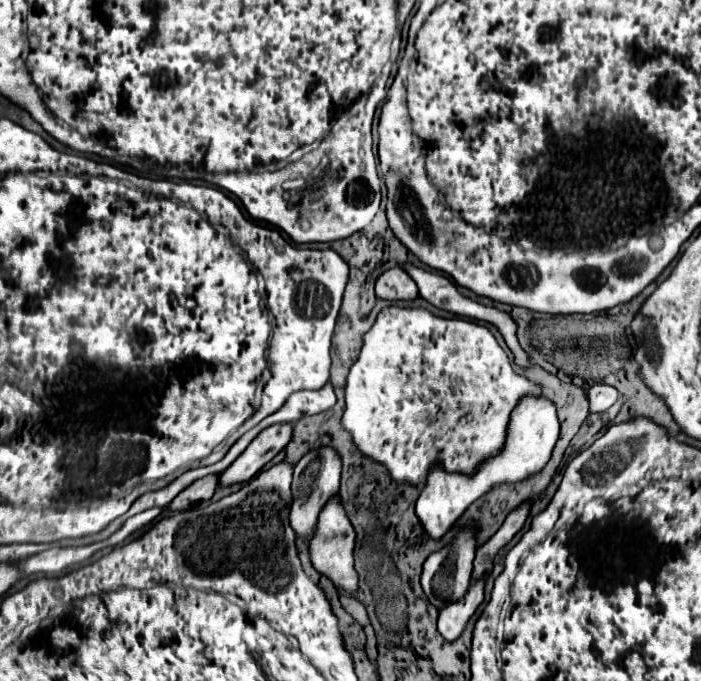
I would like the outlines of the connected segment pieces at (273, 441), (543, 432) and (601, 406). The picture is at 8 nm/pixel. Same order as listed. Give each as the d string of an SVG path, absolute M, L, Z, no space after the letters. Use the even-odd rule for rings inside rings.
M281 422L261 430L245 452L221 474L221 486L251 480L277 452L281 452L293 436L293 424Z
M529 394L521 396L517 408L513 408L509 414L503 448L495 456L483 460L483 464L479 464L473 476L445 472L441 464L433 466L417 498L417 516L427 534L431 538L441 538L451 528L451 524L467 510L467 506L473 504L479 496L483 496L487 490L491 490L495 484L521 482L537 474L545 466L545 462L549 462L557 438L559 438L559 420L555 406L543 396L529 396Z
M595 384L591 388L587 388L587 400L589 400L589 412L591 414L601 414L605 412L609 406L615 404L619 392L613 386L607 384Z

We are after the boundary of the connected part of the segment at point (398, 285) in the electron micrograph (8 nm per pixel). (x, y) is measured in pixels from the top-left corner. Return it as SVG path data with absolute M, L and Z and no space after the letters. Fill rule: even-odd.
M391 268L383 272L375 284L377 298L397 302L397 300L415 300L419 296L417 284L403 268Z

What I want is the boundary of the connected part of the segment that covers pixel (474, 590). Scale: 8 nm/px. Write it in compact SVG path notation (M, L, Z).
M483 580L471 582L469 592L465 596L461 596L461 600L457 600L455 604L449 604L441 610L437 628L445 640L453 642L453 640L457 640L457 636L461 636L467 620L473 616L477 606L483 602L483 586L485 586Z

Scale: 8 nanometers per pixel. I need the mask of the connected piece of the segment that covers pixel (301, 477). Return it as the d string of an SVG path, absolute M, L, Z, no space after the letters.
M319 446L315 450L309 450L297 464L293 474L293 504L291 504L291 528L301 538L309 538L315 528L317 512L323 508L323 504L339 492L339 478L341 478L341 458L333 448Z

